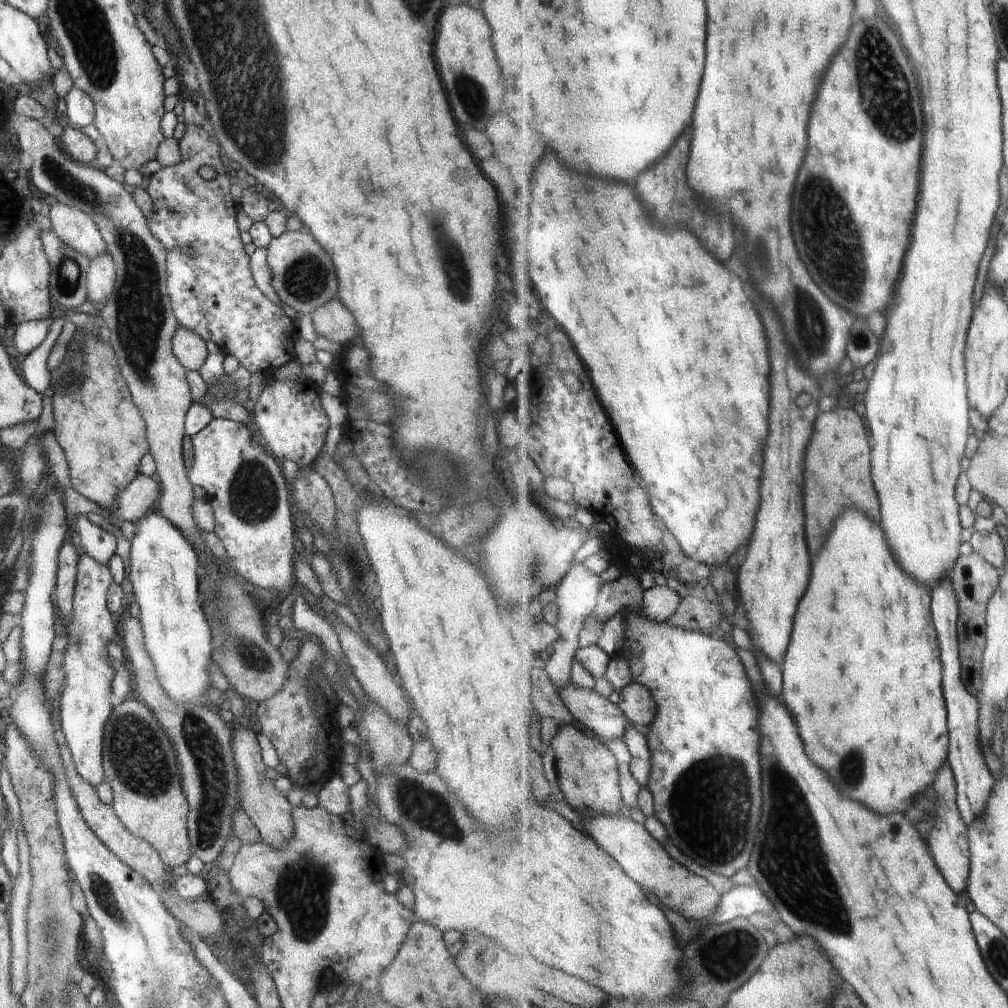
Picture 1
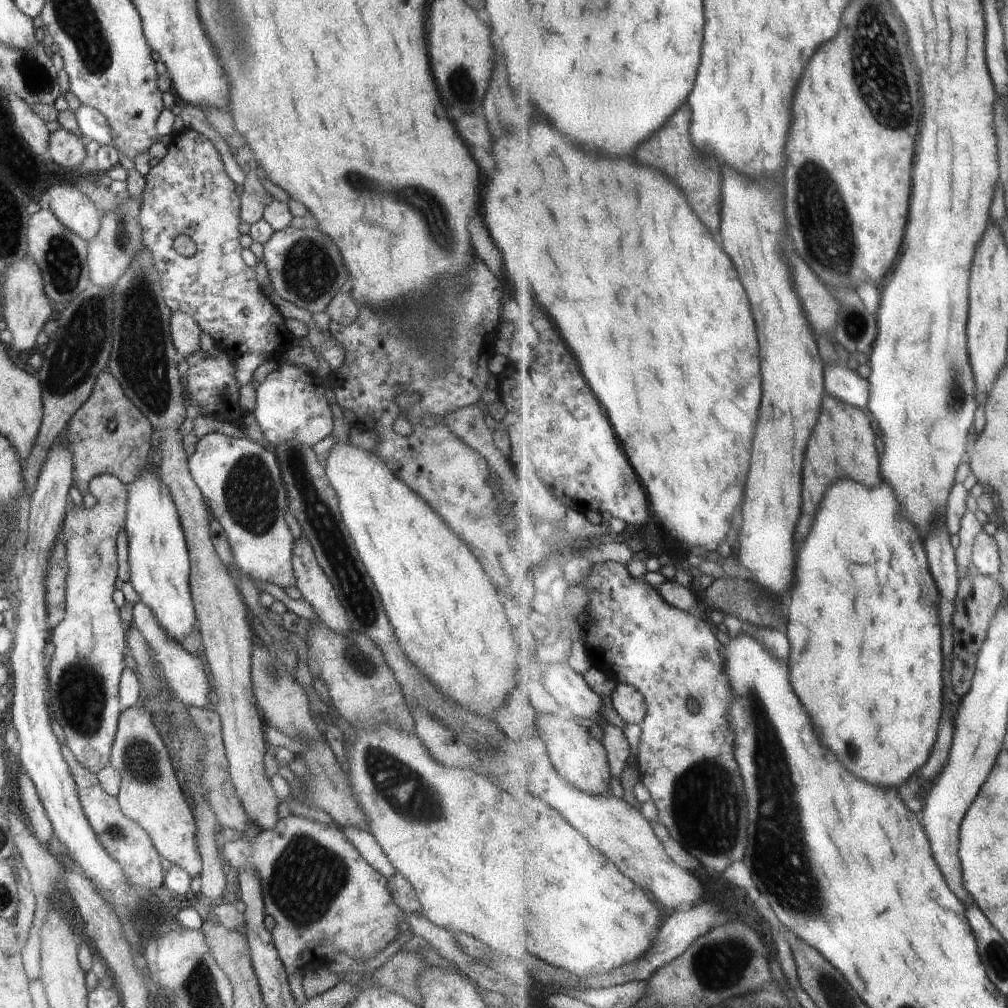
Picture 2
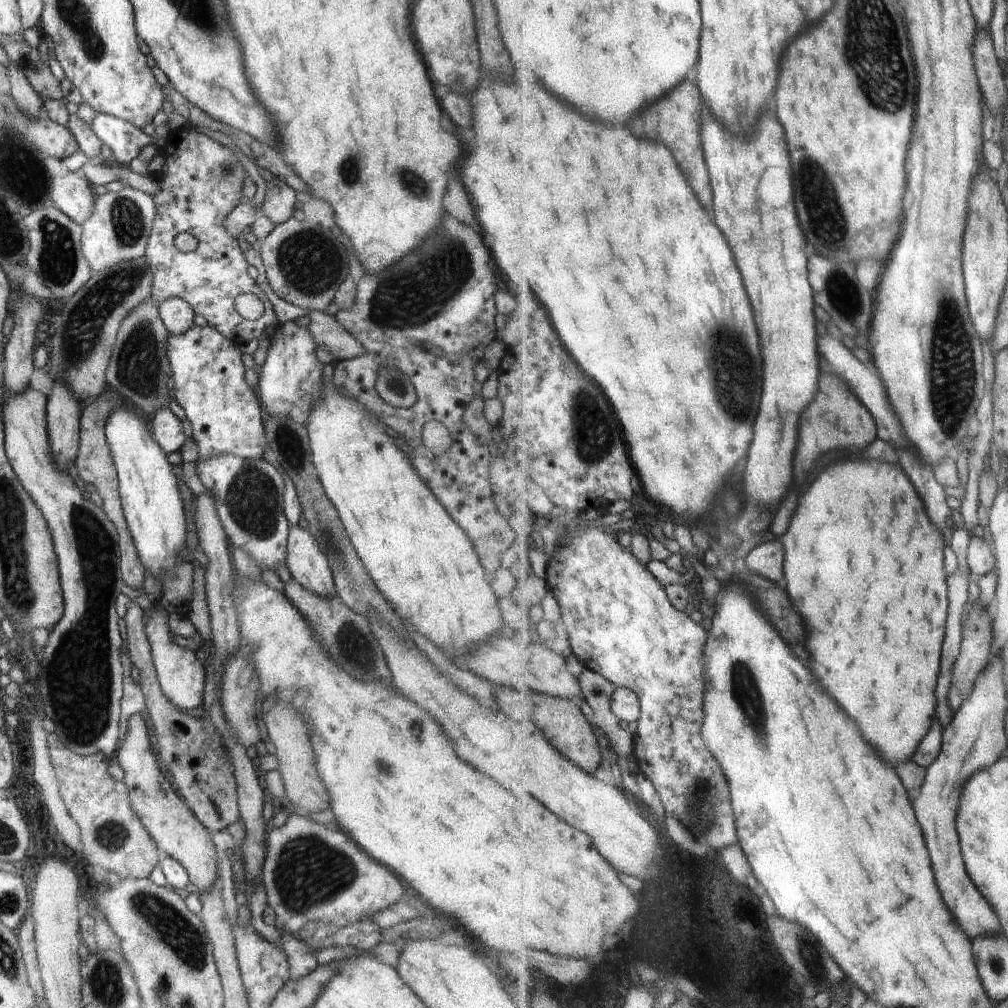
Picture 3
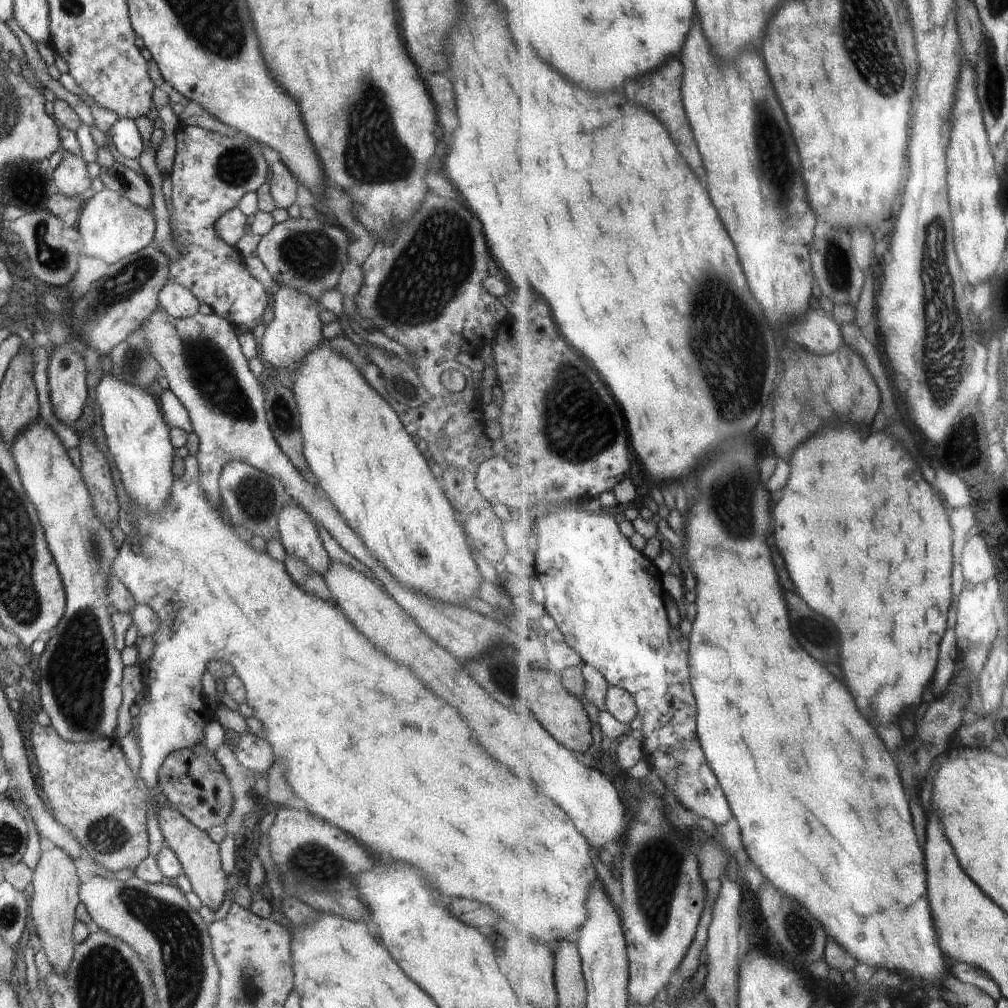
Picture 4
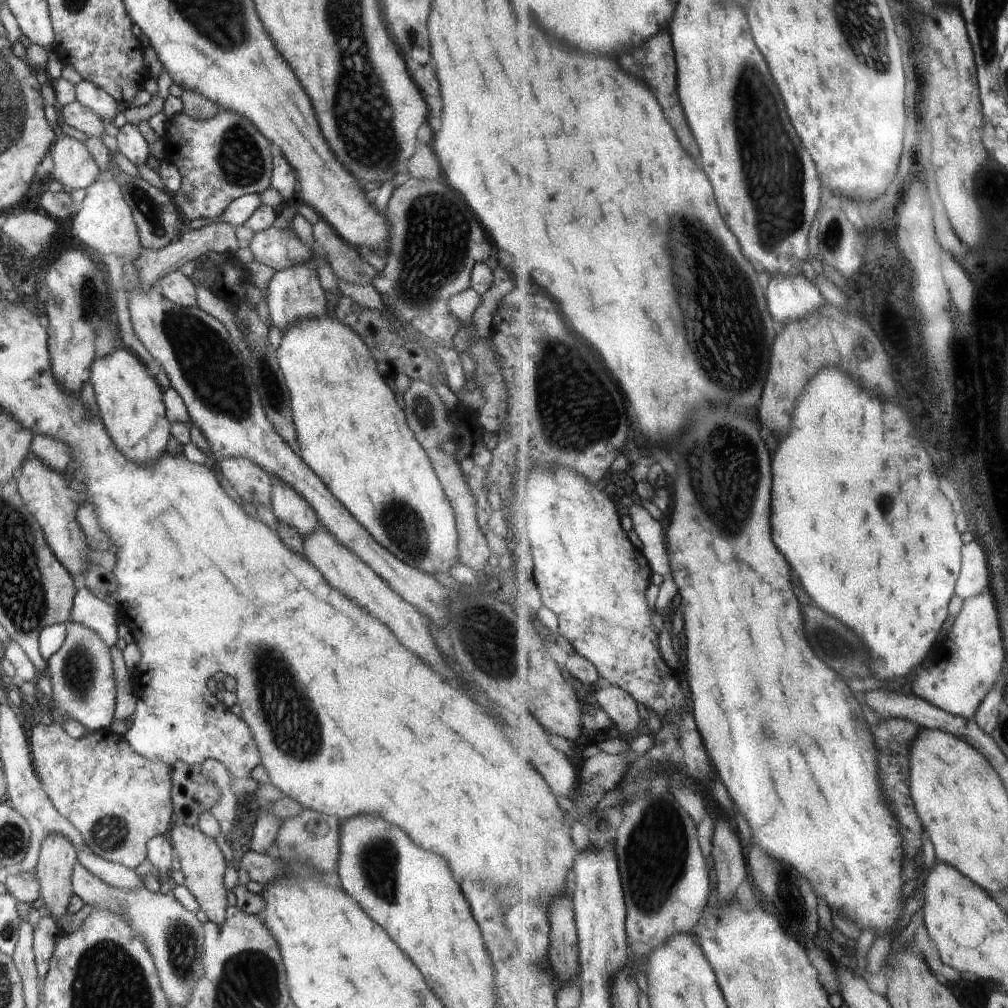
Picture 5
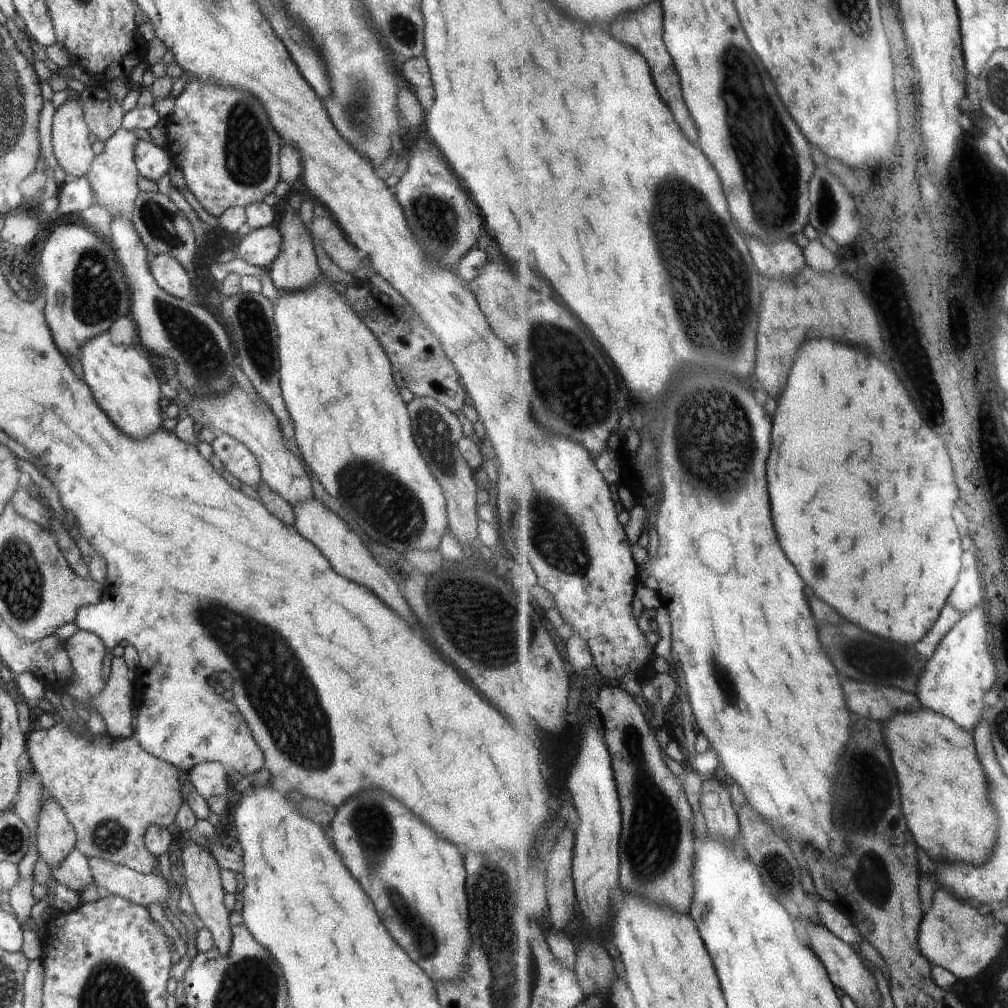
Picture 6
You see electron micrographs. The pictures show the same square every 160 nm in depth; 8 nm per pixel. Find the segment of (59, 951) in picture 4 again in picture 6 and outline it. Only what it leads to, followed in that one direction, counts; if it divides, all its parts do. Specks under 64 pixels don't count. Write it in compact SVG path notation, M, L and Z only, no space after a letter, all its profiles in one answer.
M45 790L45 801L39 810L37 851L49 869L57 869L76 846L76 831L66 813Z

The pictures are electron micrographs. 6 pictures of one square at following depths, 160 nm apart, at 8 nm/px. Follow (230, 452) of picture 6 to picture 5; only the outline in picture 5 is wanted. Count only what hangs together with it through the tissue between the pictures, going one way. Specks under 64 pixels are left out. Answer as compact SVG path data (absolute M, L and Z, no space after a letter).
M223 457L218 463L220 472L241 499L255 507L271 508L273 484L271 476L263 468L242 457Z

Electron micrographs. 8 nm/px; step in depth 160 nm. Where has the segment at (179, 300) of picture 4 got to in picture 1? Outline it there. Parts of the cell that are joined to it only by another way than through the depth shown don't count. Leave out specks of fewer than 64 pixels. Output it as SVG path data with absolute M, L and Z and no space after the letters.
M179 326L174 333L172 348L174 356L187 371L199 372L208 358L205 340L194 331L189 331L182 326Z

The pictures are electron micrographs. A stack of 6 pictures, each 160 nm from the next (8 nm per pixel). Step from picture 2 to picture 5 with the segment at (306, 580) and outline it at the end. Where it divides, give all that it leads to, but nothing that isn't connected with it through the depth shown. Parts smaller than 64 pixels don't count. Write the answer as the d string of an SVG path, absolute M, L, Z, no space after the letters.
M271 476L273 491L271 494L271 509L277 520L289 527L295 528L304 540L319 526L319 520L313 508L297 495L289 486Z

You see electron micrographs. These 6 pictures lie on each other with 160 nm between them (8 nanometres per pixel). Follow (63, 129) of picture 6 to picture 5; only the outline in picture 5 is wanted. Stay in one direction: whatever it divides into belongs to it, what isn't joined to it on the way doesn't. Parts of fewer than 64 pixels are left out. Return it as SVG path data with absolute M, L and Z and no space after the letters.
M66 135L50 149L53 160L50 173L66 191L87 189L101 174L92 155L78 139Z

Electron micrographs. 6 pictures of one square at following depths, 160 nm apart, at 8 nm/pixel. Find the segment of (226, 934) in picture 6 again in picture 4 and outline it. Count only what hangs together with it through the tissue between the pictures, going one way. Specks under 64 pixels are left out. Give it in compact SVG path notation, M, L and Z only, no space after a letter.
M170 805L156 806L156 820L158 820L160 832L164 836L164 844L178 857L183 868L183 874L188 877L194 894L200 898L203 906L208 906L215 911L218 910L227 891L227 874L222 868L219 844L216 844L206 831L200 830Z

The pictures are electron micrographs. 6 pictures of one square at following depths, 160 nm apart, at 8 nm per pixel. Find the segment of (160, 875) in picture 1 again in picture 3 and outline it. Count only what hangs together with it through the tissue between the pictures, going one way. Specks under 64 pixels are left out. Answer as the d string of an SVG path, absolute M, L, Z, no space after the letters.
M55 732L47 733L47 745L60 796L80 831L82 855L90 865L102 867L109 873L115 872L122 881L148 879L152 869L159 864L162 854L132 810L125 784L110 778L110 760L101 752L87 757L73 753L62 744Z

